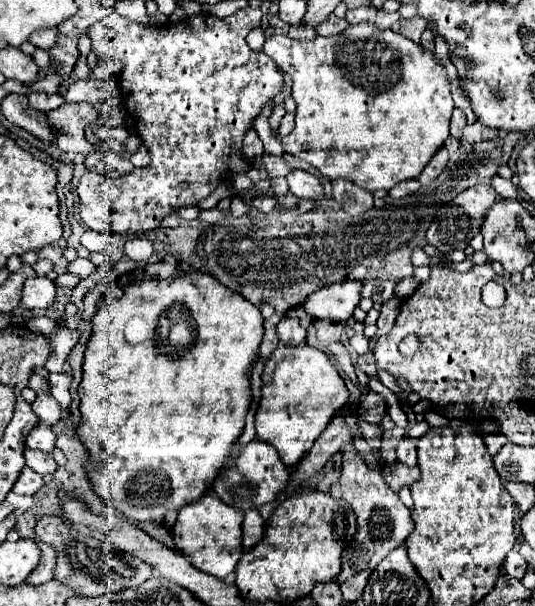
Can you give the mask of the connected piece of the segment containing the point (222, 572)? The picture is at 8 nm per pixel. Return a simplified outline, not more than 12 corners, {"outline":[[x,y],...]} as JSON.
{"outline":[[214,493],[184,505],[172,535],[224,579],[242,557],[244,511]]}

